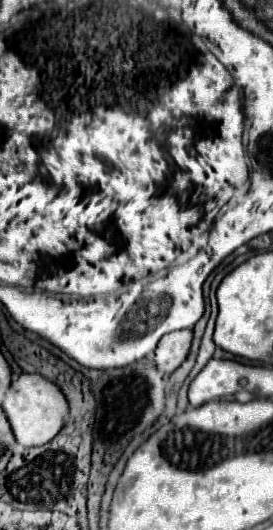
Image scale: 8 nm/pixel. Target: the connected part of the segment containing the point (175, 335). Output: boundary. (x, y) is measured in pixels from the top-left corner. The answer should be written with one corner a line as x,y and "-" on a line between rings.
178,330
162,336
154,356
154,364
158,372
172,374
186,360
190,342
192,342
192,330

